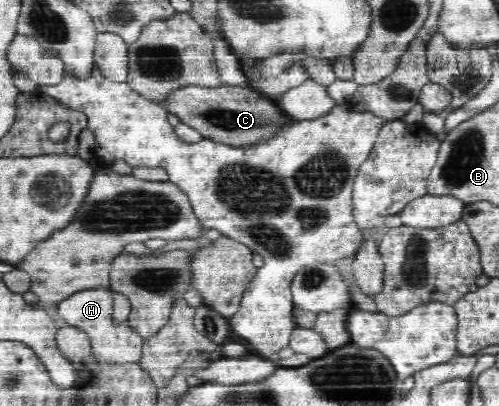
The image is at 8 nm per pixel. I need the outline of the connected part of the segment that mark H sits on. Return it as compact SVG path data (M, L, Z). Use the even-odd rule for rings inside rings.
M82 289L71 294L57 305L55 316L62 318L68 326L81 330L92 339L94 355L102 361L138 361L141 357L143 338L140 331L130 325L128 318L118 321L114 317L113 296L108 289Z

